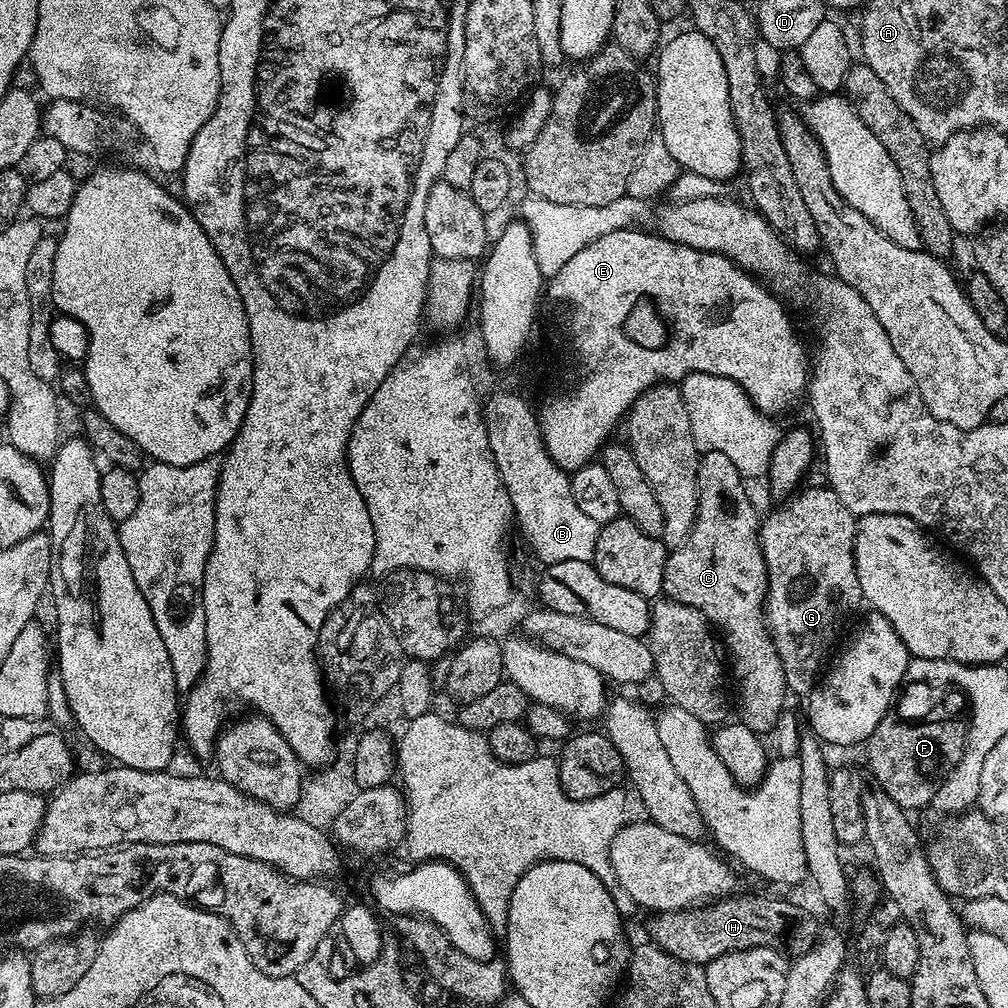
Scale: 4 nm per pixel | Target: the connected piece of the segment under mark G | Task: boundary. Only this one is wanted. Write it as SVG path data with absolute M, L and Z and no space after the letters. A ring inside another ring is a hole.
M827 486L797 491L781 504L784 504L781 508L763 517L760 526L760 553L764 556L764 571L768 573L764 615L768 621L768 633L772 635L782 662L784 687L789 693L797 692L800 698L804 698L817 687L822 672L820 663L828 647L835 642L844 619L862 604L860 579L854 562L857 517L842 506L842 498Z

